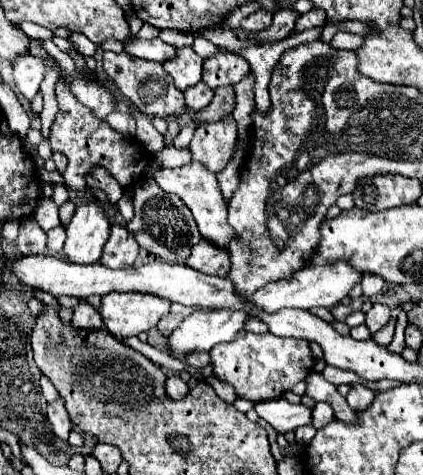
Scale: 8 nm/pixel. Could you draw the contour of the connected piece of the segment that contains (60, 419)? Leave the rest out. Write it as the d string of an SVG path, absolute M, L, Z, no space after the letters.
M63 397L47 403L47 419L49 423L53 425L53 431L59 439L67 441L69 437L69 431L71 431L71 419L69 419L69 413L63 405Z

